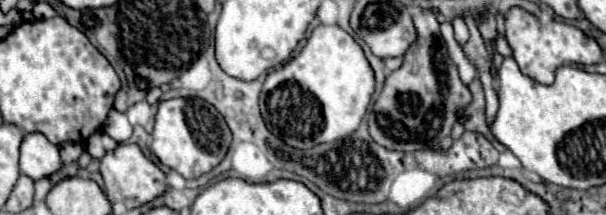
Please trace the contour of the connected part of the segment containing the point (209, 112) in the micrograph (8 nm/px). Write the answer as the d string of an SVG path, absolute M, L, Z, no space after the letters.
M169 99L159 101L155 129L151 133L151 151L163 165L175 169L185 179L201 177L213 171L231 145L231 131L223 115L203 99Z

